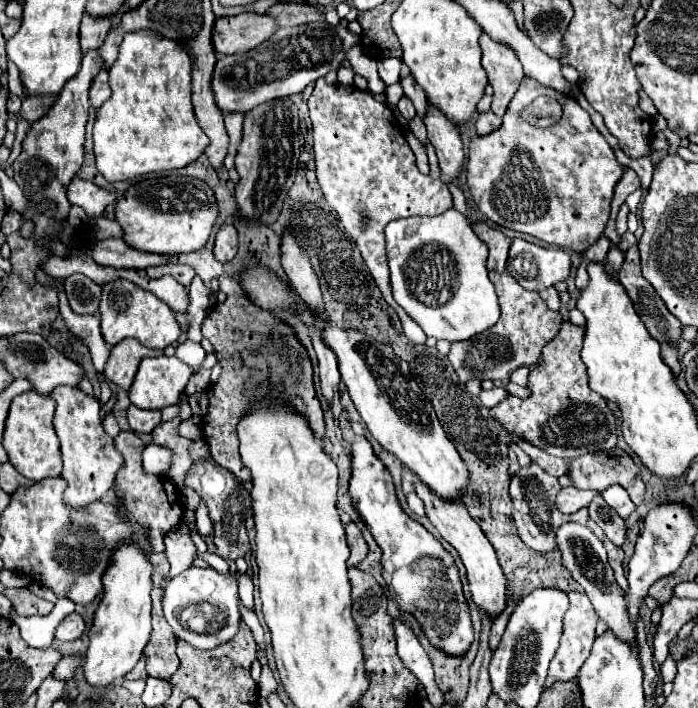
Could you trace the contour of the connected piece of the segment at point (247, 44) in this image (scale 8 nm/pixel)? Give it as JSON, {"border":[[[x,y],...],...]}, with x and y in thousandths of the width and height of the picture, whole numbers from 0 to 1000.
{"border":[[[341,20],[309,25],[307,31],[307,73],[312,76],[344,76],[364,71],[370,62],[384,56],[395,40],[395,31],[384,20]]]}

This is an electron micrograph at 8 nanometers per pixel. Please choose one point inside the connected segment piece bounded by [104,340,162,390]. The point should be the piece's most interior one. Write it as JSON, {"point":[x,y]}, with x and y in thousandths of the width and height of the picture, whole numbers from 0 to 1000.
{"point":[178,507]}

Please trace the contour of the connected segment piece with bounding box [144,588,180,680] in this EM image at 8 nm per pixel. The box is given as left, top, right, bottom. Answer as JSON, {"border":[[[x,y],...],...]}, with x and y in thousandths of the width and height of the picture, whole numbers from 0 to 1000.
{"border":[[[218,831],[218,898],[215,907],[206,918],[212,935],[209,935],[209,949],[218,958],[244,958],[249,946],[255,946],[255,927],[252,927],[252,898],[244,887],[244,881],[238,879],[235,867],[232,867],[232,831]]]}

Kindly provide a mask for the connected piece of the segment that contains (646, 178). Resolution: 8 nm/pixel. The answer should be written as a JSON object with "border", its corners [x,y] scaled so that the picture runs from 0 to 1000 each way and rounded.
{"border":[[[880,212],[880,218],[883,218],[883,226],[885,226],[885,229],[903,234],[903,237],[914,246],[914,251],[917,251],[917,266],[920,266],[920,268],[928,268],[931,254],[934,254],[934,240],[937,240],[931,220],[926,218],[926,220],[920,220],[920,223],[905,226],[905,223],[900,223],[897,218],[891,218],[888,212]]]}

